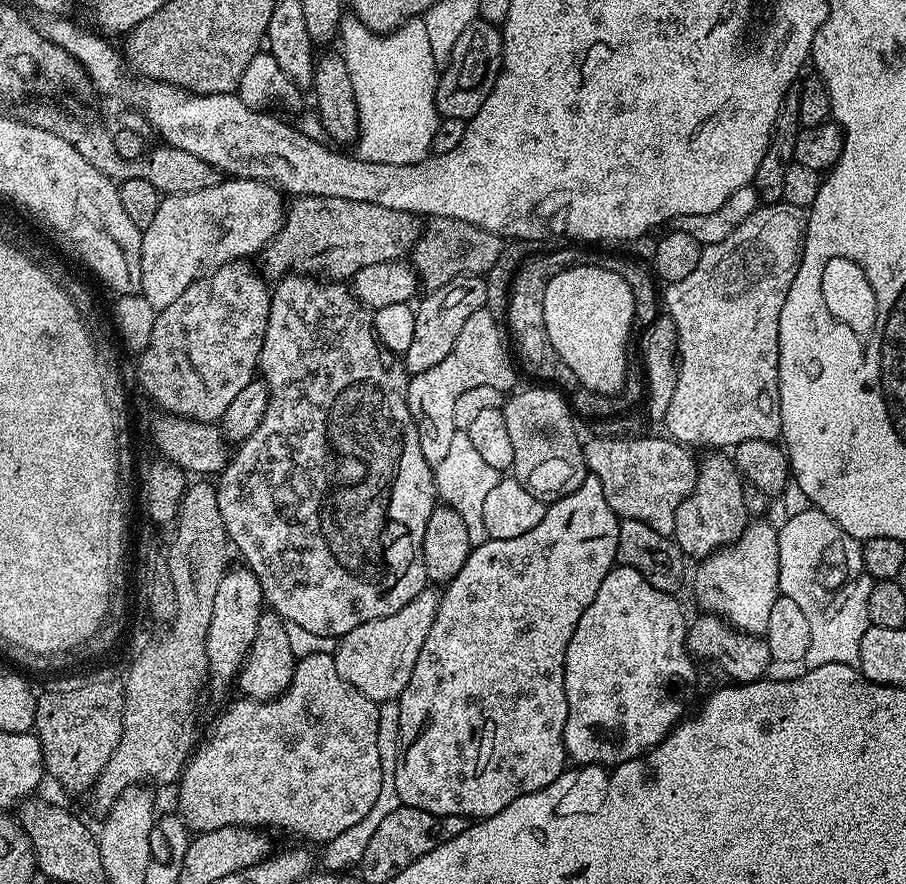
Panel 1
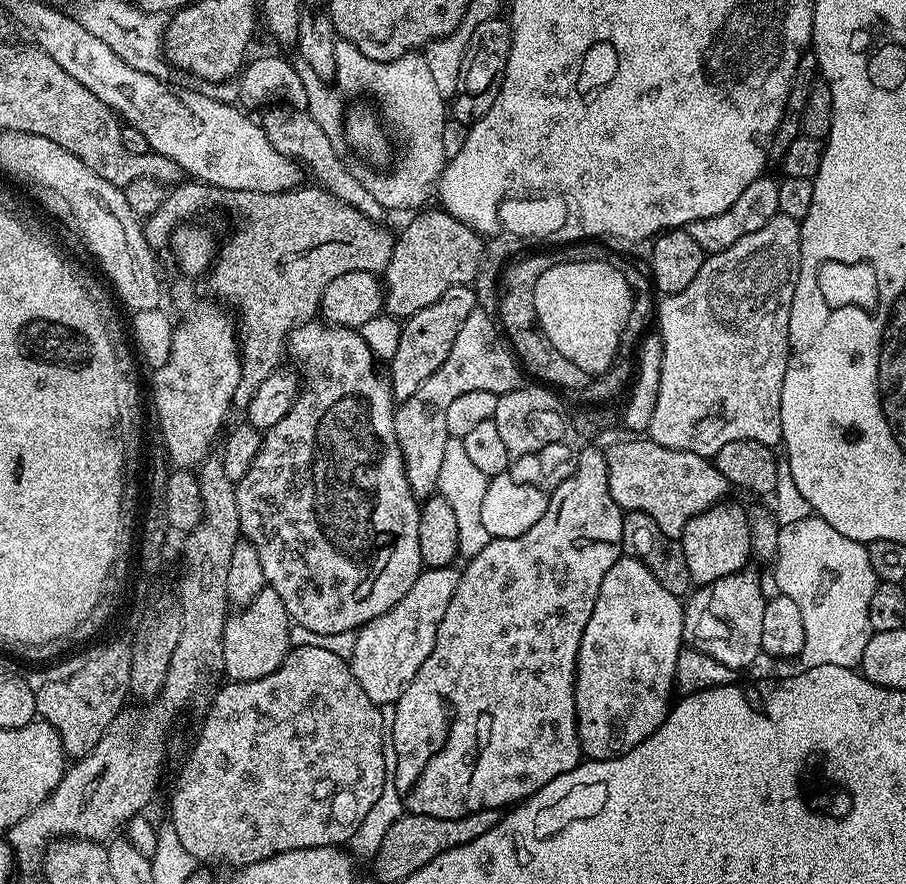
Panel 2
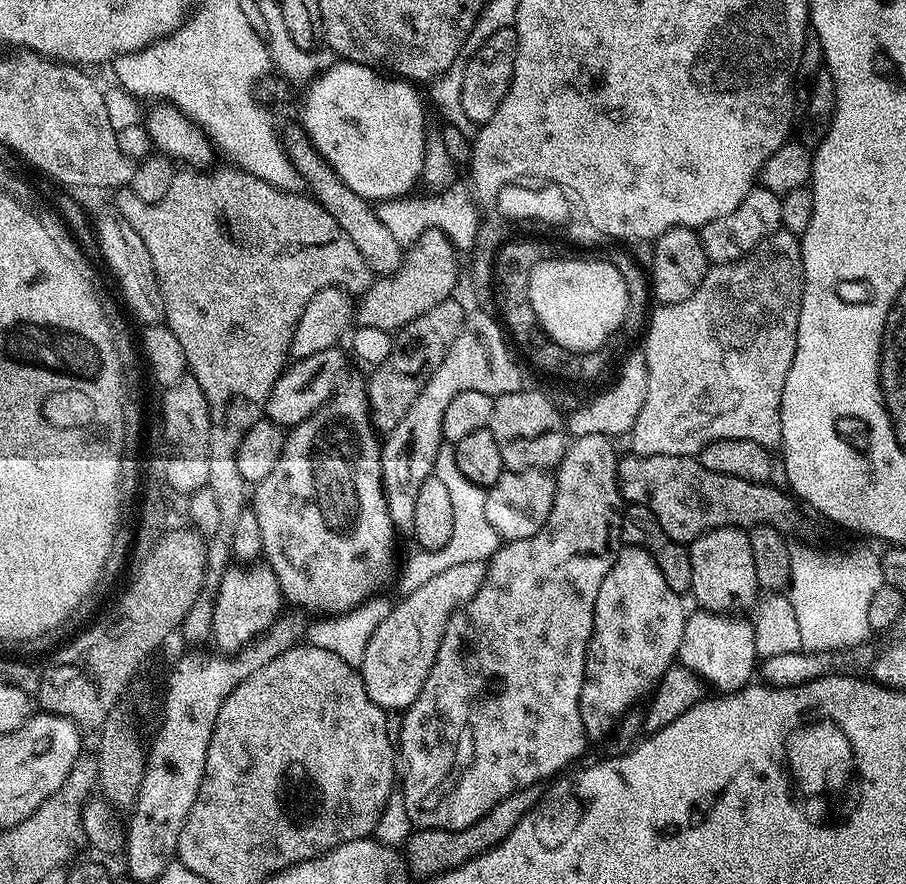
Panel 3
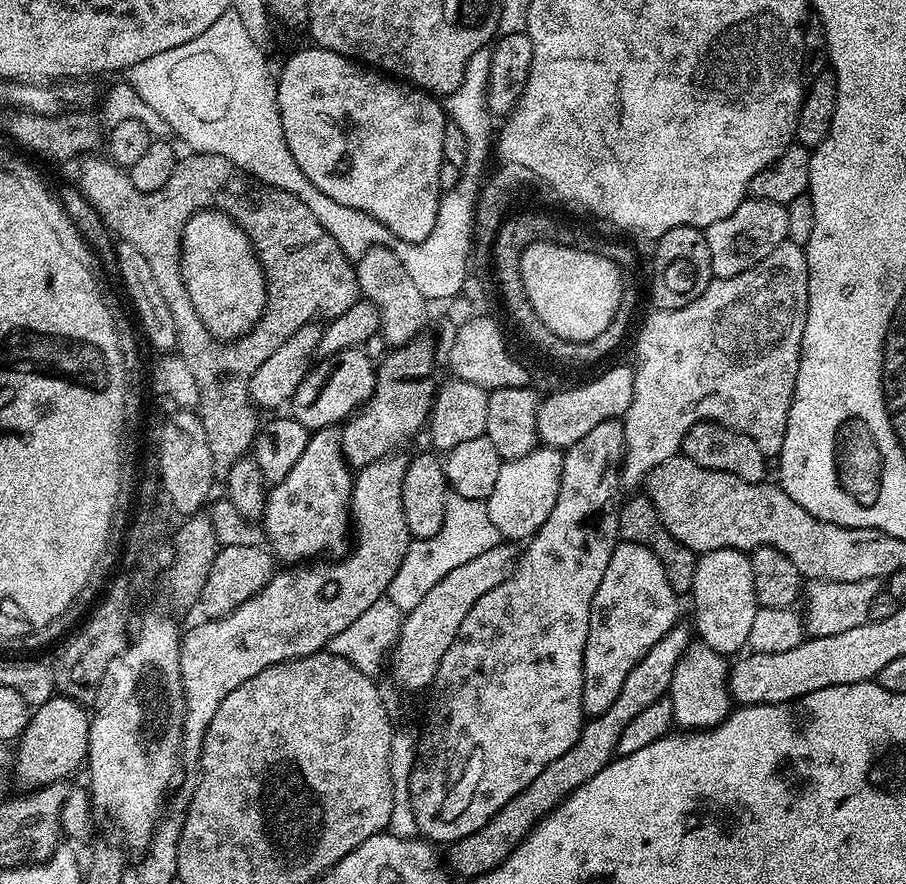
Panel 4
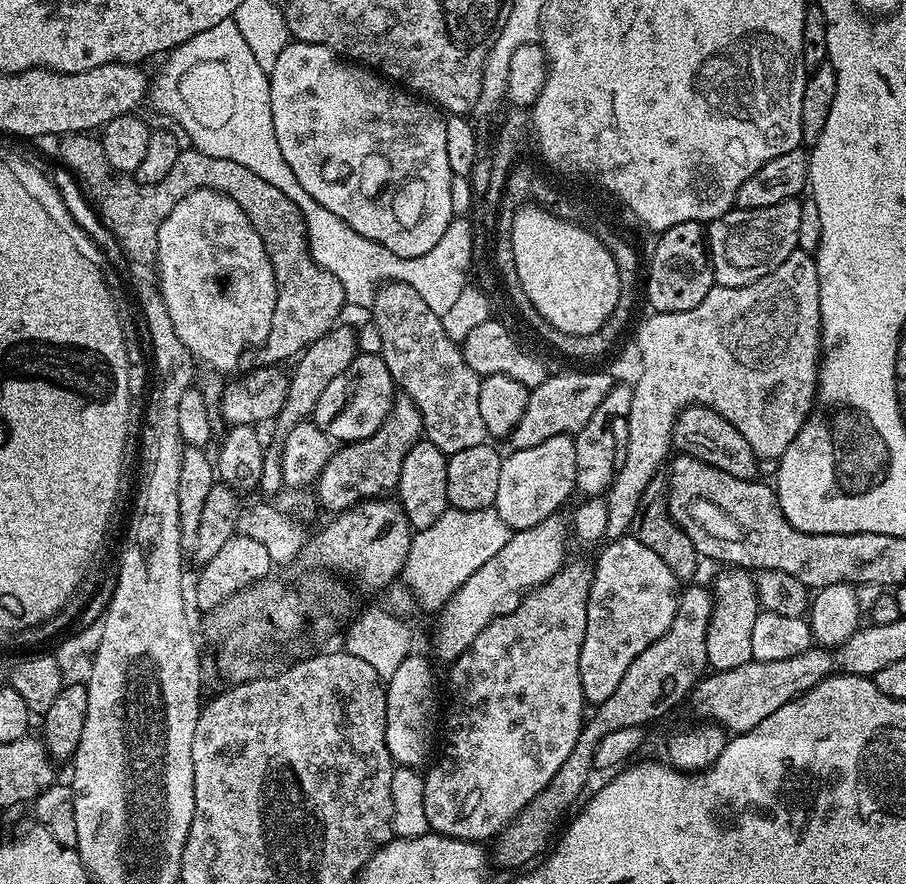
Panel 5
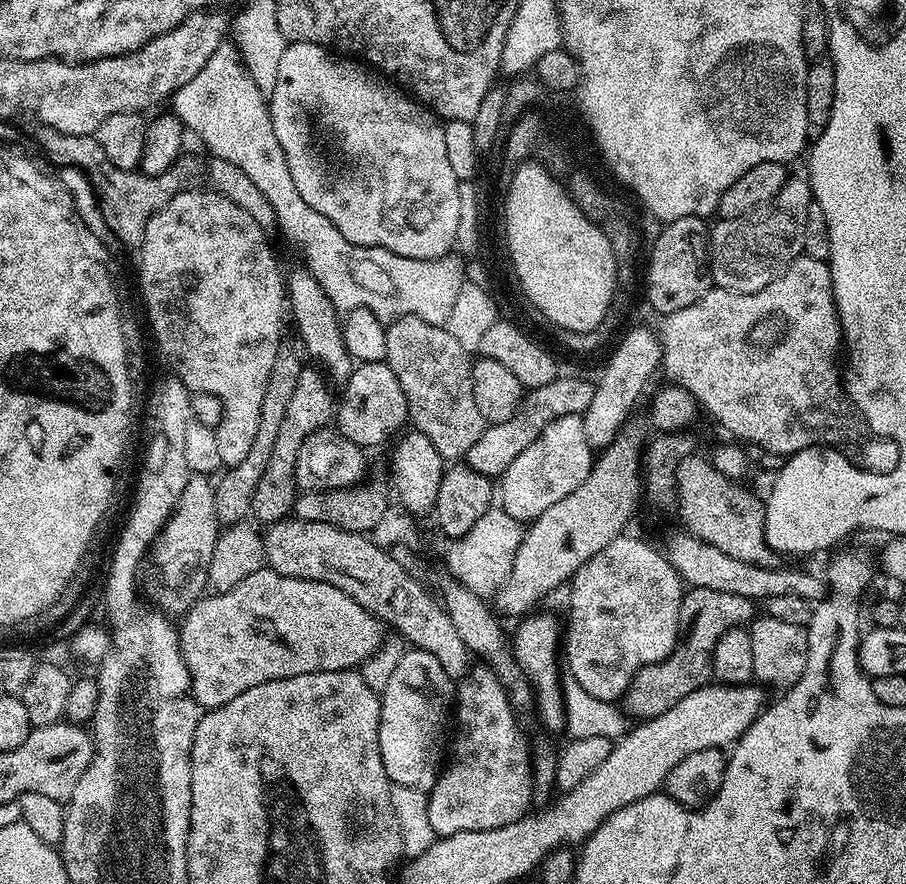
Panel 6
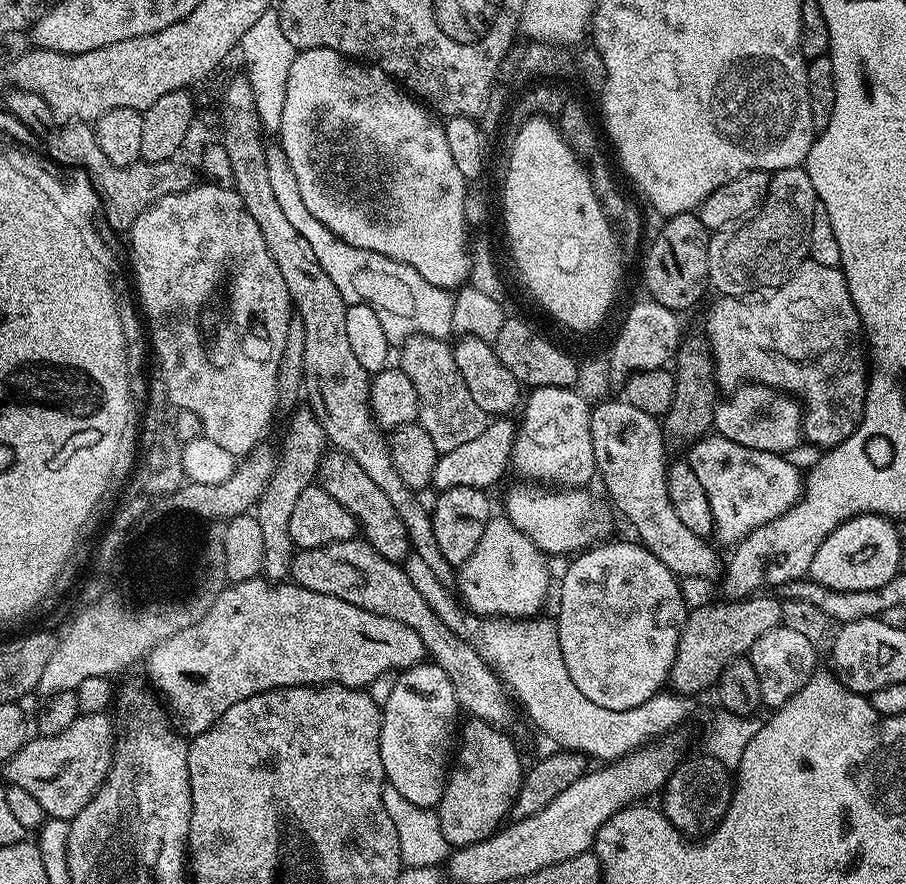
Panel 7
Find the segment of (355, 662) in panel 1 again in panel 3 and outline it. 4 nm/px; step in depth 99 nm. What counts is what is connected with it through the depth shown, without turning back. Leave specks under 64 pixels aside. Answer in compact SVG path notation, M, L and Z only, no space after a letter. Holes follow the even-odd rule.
M462 562L458 566L450 566L450 570L442 570L442 574L430 578L430 582L418 586L418 590L407 593L401 604L393 603L385 621L378 630L374 630L374 634L370 634L366 658L362 658L362 666L358 670L366 686L366 694L370 694L378 707L403 710L418 698L418 690L422 690L422 682L426 682L426 674L430 674L430 666L434 666L434 658L450 618L457 608L478 594L484 581L485 567L485 562Z

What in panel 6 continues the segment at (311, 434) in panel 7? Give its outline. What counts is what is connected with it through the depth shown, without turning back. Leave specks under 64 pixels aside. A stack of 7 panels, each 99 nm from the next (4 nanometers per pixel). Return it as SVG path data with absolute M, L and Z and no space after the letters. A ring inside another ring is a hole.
M304 366L298 377L298 384L291 395L283 415L282 426L279 427L278 438L275 439L274 450L271 451L270 462L265 473L254 489L251 515L261 520L261 525L276 524L285 519L295 509L298 489L296 487L296 463L302 450L302 442L310 438L310 434L327 429L334 416L334 392L324 385L326 376L319 367Z

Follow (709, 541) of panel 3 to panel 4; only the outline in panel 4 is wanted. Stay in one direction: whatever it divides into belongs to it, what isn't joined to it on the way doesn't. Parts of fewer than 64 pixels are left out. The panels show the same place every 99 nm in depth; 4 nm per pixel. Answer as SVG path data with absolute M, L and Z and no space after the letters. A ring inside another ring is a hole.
M723 548L722 550L710 550L709 552L703 553L697 559L696 569L694 570L694 586L692 587L690 593L690 599L692 599L692 604L696 607L696 628L694 624L694 632L698 635L699 643L705 644L706 646L710 646L716 652L721 652L724 657L731 657L731 652L739 653L741 649L747 645L748 639L750 638L750 626L754 623L754 614L756 613L756 609L758 607L756 603L756 595L754 594L754 570L752 569L752 558L751 555L747 552L739 552L737 548Z

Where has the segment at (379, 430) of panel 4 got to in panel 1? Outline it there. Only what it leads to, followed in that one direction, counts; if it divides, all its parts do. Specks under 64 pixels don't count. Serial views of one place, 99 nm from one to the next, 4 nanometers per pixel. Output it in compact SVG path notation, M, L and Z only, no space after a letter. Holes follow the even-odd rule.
M483 275L459 276L454 278L454 282L446 282L446 286L431 289L427 295L420 305L415 305L414 338L411 339L410 348L402 355L405 369L412 374L430 370L430 366L438 366L438 362L442 362L442 358L454 350L454 342L458 342L458 334L462 334L462 326L466 326L470 314L486 305L486 282Z

